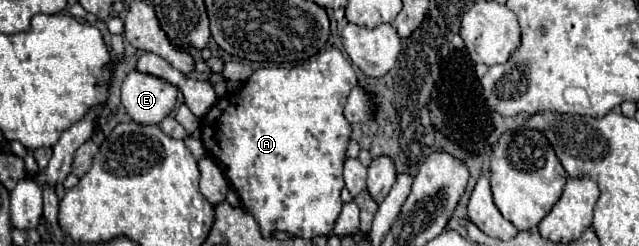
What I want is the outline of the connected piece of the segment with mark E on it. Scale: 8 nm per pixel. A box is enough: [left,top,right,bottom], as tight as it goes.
[122,70,178,124]

